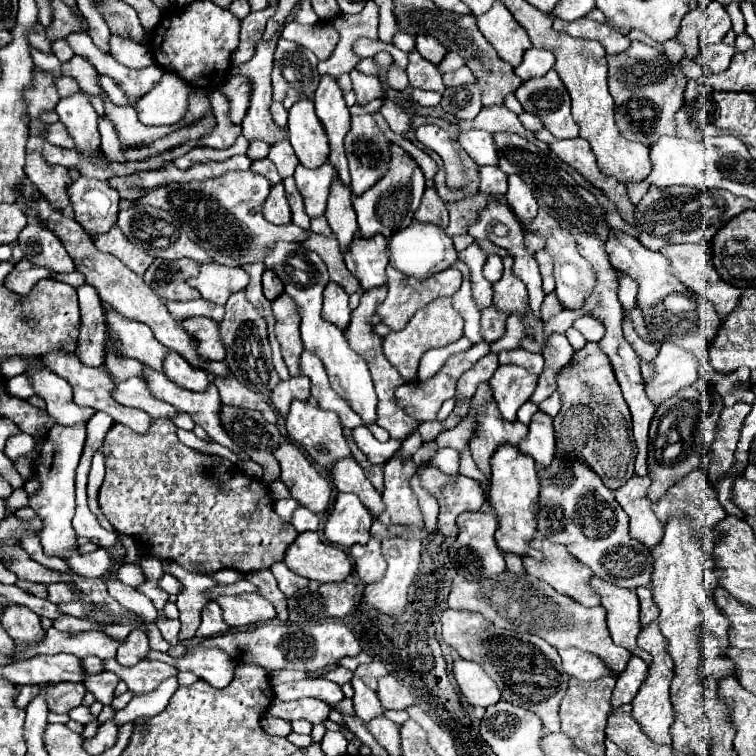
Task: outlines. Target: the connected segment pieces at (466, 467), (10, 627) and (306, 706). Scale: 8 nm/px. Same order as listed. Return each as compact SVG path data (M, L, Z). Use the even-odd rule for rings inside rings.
M468 448L460 454L460 474L462 474L462 476L468 476L468 478L474 478L474 480L478 480L478 482L482 482L482 484L486 484L486 478L484 478L484 474L476 468L476 464L474 464Z
M12 604L2 614L2 626L6 632L14 638L16 644L20 642L38 642L44 636L44 630L40 626L40 618L26 606Z
M300 698L294 702L282 702L282 700L272 700L268 712L272 716L284 718L284 720L308 720L312 724L324 722L328 718L330 706L318 698Z

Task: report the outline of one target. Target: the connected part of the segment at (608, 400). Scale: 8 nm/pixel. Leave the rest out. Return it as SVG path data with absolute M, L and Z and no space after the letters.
M586 342L582 350L578 350L572 358L572 364L564 366L558 374L558 392L562 398L562 410L554 418L554 432L556 432L556 456L568 454L572 458L582 460L586 466L592 468L600 476L600 480L610 490L618 490L634 475L636 446L632 438L632 422L628 406L622 398L620 386L612 372L608 356L602 352L598 342Z

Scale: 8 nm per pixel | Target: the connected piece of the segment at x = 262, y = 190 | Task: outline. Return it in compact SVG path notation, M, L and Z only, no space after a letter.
M234 170L226 172L218 178L208 180L192 180L184 184L166 184L146 192L142 198L126 202L126 206L134 204L150 204L154 208L162 208L170 212L174 218L182 218L182 228L186 234L210 252L212 260L226 266L242 266L248 262L260 262L266 256L268 246L276 240L304 240L306 232L294 224L274 226L262 216L262 204L270 194L272 184L262 174L252 170Z

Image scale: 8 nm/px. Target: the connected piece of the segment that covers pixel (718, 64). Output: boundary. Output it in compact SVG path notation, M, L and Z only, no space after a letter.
M718 42L718 44L712 44L712 46L704 46L702 54L698 54L696 62L704 70L718 74L718 72L724 72L730 66L730 60L734 58L734 52L736 52L734 46Z

